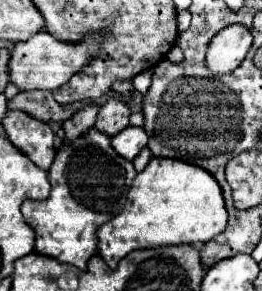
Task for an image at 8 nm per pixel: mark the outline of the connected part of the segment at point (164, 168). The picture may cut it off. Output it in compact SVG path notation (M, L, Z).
M151 158L145 170L135 176L123 212L97 230L97 250L109 268L115 268L131 250L179 242L207 242L221 234L225 226L227 210L223 190L209 172L175 158Z

